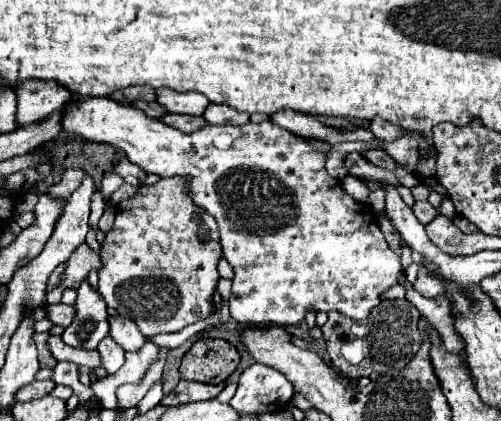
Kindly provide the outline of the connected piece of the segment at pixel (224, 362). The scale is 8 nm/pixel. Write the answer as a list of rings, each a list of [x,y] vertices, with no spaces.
[[[199,339],[185,353],[181,363],[181,379],[221,383],[239,365],[239,351],[223,339]]]

